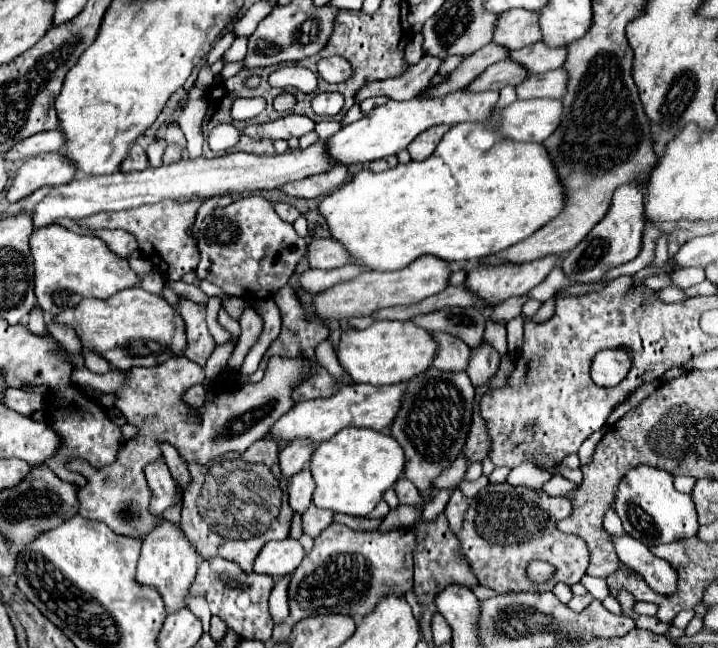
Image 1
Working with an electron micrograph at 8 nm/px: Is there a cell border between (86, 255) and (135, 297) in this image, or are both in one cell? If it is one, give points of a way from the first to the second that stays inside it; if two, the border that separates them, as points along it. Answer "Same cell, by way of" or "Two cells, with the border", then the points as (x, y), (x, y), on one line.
Two cells, with the border (54, 319), (65, 309), (73, 308), (86, 298), (109, 299), (109, 297), (113, 297), (114, 294), (120, 293), (122, 290), (140, 285)

